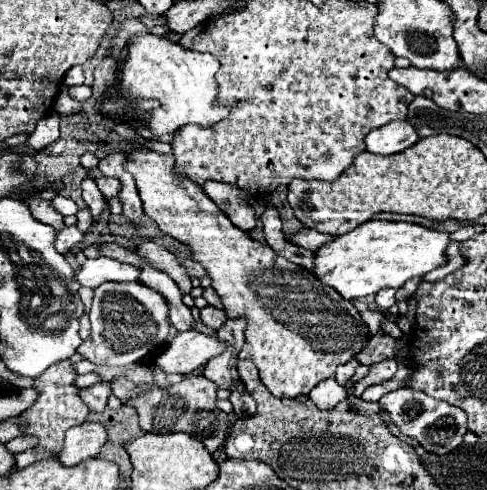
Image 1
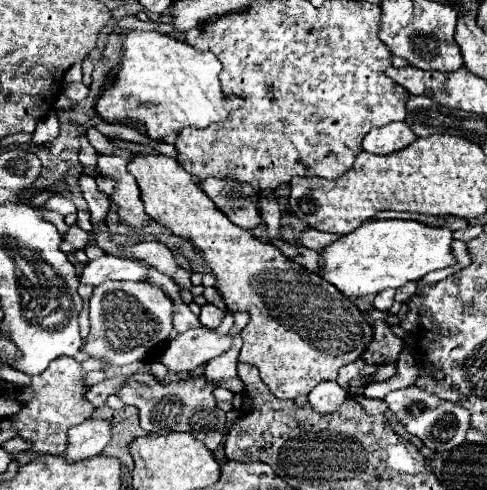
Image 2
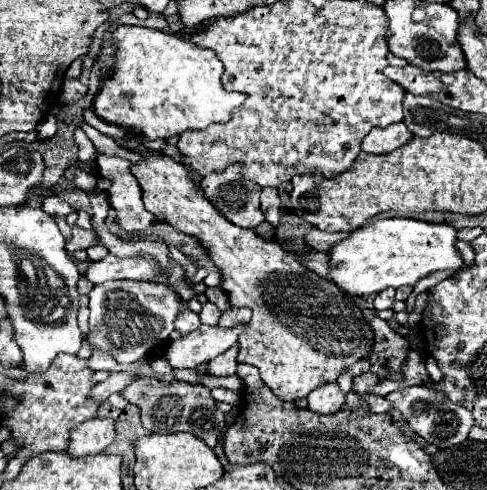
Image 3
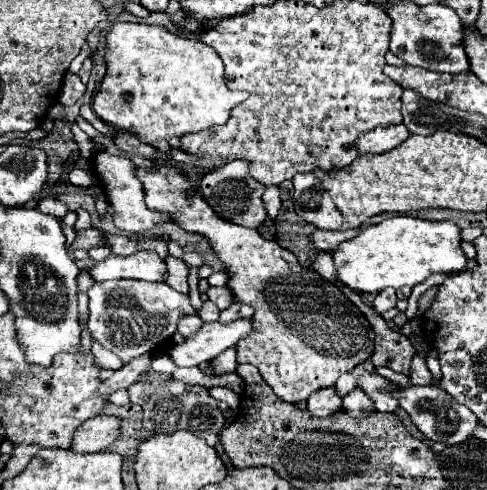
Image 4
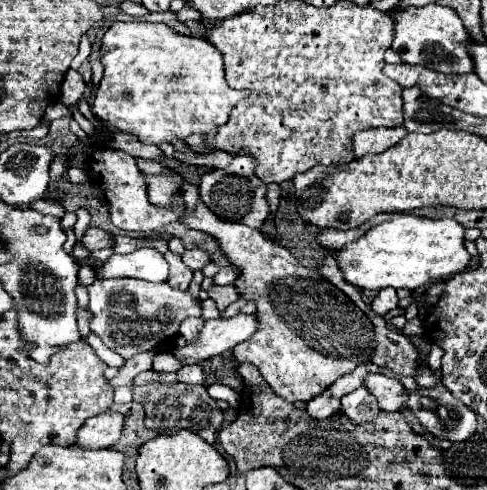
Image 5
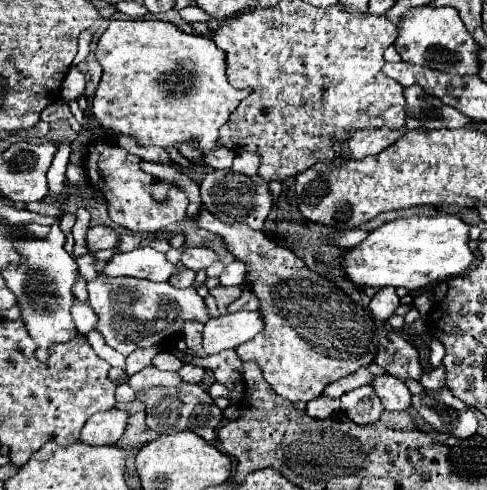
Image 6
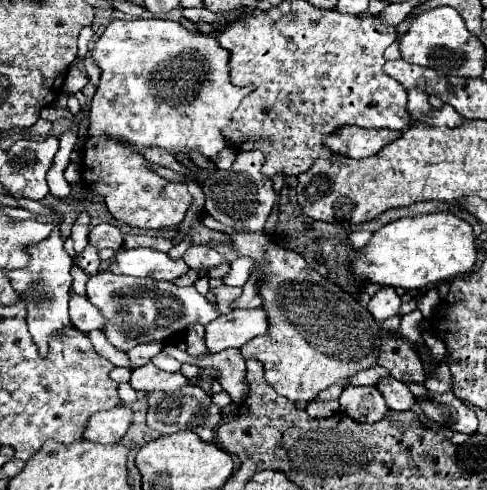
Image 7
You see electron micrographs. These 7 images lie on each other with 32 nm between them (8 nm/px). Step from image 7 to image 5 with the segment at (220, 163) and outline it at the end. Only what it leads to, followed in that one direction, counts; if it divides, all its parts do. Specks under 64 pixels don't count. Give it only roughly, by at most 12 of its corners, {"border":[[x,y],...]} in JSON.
{"border":[[227,152],[207,155],[183,154],[175,157],[189,165],[226,168],[232,160]]}

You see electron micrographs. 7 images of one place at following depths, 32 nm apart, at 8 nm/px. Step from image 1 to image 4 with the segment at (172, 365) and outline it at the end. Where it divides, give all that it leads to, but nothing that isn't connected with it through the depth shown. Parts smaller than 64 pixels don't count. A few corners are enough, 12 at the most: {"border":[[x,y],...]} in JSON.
{"border":[[250,320],[202,324],[174,344],[176,366],[198,366],[236,346]]}

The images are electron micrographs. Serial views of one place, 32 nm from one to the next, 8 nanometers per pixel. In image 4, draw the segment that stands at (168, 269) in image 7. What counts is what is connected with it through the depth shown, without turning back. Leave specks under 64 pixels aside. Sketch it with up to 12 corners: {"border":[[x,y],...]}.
{"border":[[154,252],[110,254],[88,274],[114,278],[164,282],[166,264]]}

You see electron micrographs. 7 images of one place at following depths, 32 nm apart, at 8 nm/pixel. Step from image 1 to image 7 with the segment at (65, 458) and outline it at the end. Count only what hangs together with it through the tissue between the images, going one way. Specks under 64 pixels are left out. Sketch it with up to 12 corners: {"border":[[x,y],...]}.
{"border":[[132,410],[96,412],[82,434],[96,444],[114,444],[126,434]]}

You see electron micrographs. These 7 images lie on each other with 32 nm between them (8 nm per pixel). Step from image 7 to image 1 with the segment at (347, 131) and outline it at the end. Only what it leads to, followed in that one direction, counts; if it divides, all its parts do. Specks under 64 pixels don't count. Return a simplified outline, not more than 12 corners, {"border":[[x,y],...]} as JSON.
{"border":[[390,122],[366,136],[366,150],[390,156],[414,146],[412,124]]}

